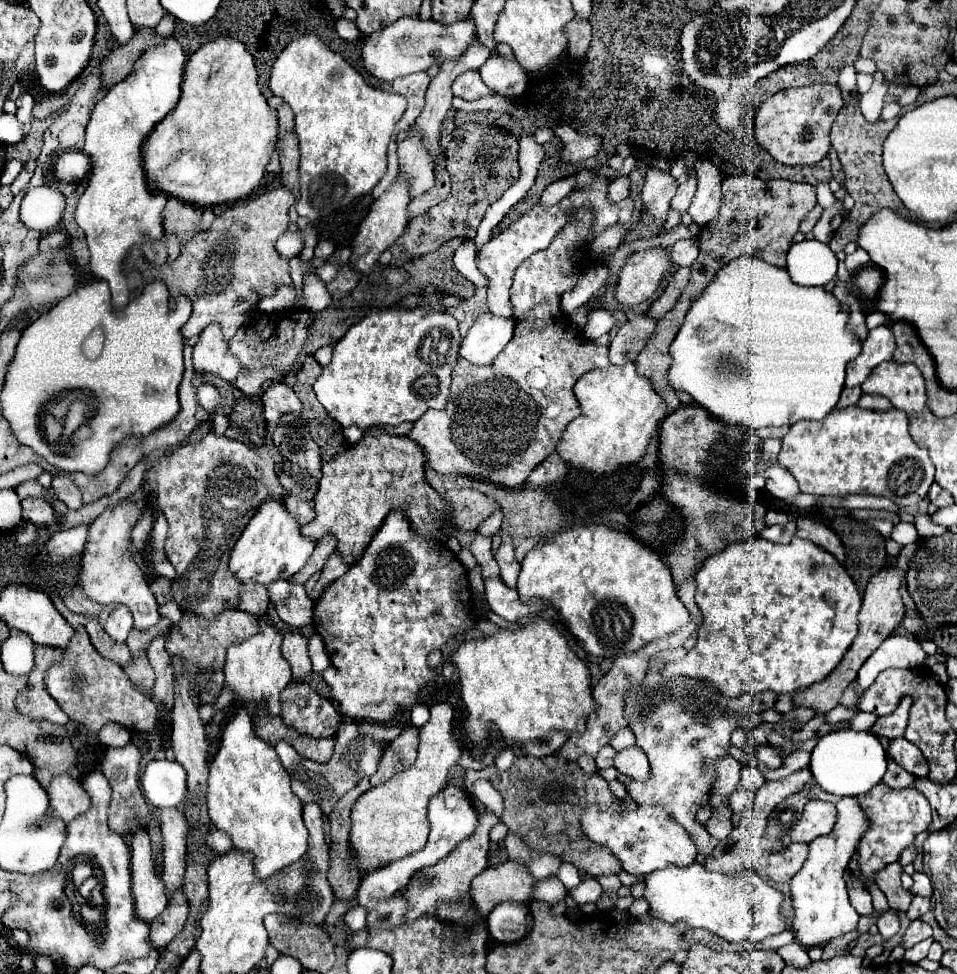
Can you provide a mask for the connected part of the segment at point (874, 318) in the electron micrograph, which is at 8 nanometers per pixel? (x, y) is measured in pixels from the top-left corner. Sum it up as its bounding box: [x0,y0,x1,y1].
[866,310,888,330]

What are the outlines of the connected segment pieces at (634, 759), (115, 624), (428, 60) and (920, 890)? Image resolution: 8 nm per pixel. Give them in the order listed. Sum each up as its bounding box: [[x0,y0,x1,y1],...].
[[614,746,650,780],[104,606,132,642],[362,16,476,82],[910,872,933,896]]

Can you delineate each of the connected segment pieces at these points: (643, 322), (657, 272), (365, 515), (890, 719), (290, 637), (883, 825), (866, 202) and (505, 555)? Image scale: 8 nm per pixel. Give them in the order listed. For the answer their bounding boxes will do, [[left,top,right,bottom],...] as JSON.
[[608,314,656,366],[614,248,672,306],[300,428,474,566],[872,704,910,742],[278,628,314,682],[858,782,932,888],[828,108,910,252],[494,532,518,588]]

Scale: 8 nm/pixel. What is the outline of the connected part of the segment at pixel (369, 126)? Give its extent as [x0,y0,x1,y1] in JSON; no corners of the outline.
[270,34,406,220]

